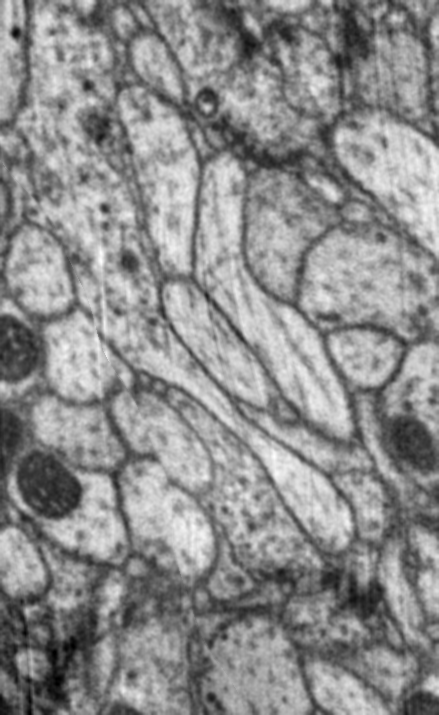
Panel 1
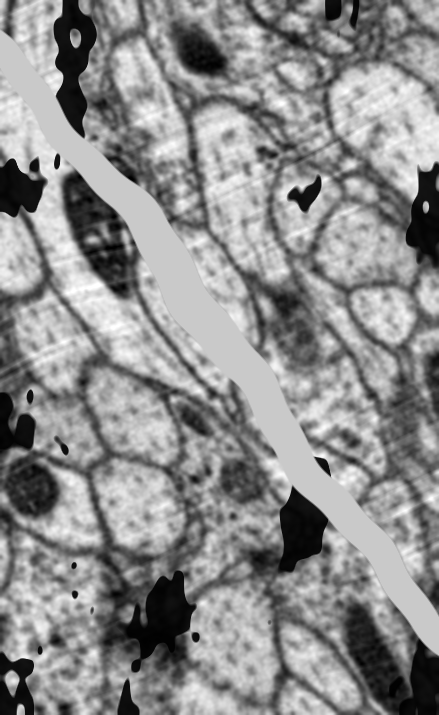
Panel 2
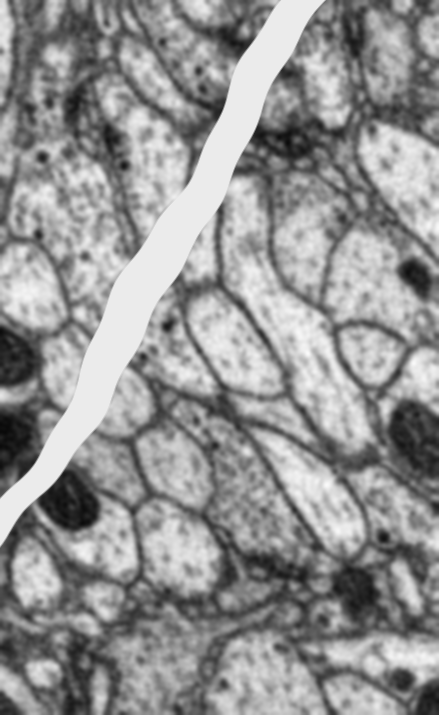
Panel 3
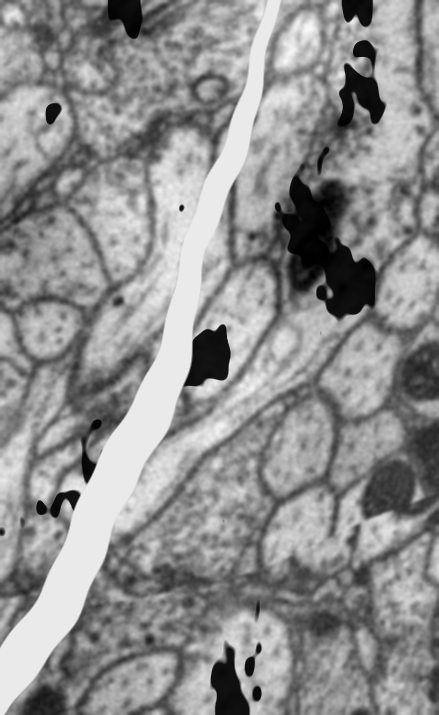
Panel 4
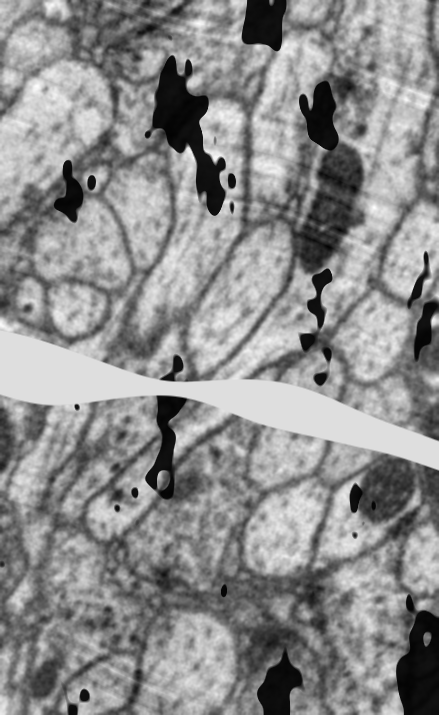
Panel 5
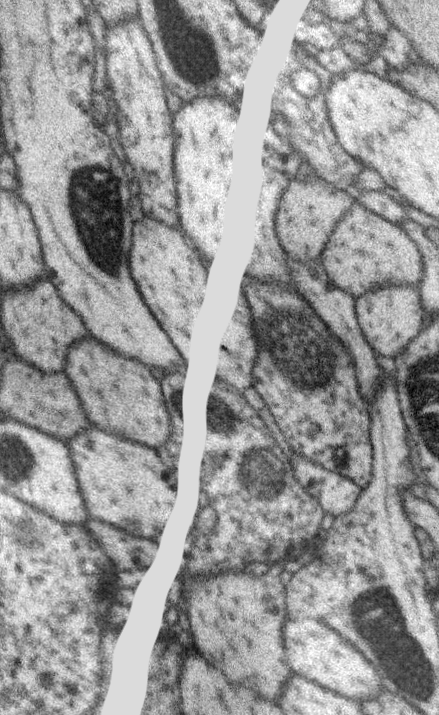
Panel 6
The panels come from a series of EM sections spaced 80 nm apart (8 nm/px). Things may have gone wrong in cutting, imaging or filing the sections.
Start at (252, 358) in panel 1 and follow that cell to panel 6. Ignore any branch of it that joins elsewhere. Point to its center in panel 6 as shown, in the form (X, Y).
(173, 281)

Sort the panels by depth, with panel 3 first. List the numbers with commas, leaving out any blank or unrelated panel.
3, 1, 4, 5, 2, 6

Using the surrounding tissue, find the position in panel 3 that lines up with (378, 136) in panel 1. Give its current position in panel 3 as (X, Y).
(381, 130)

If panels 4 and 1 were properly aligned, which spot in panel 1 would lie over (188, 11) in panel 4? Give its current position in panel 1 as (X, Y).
(223, 23)

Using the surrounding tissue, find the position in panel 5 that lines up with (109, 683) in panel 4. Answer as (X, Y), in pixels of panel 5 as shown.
(75, 691)

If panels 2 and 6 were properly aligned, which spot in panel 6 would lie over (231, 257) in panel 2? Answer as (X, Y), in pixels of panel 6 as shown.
(203, 266)

